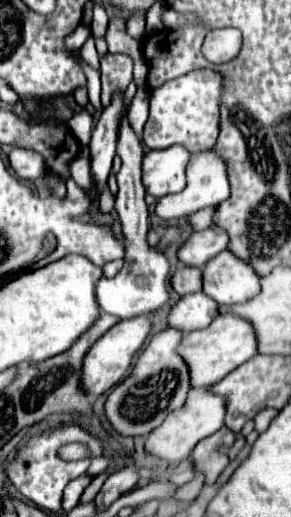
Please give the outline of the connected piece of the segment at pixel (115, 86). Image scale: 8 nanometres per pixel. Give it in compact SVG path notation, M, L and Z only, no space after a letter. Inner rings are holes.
M106 55L100 59L102 105L110 105L114 91L124 91L132 81L132 59L126 55Z

